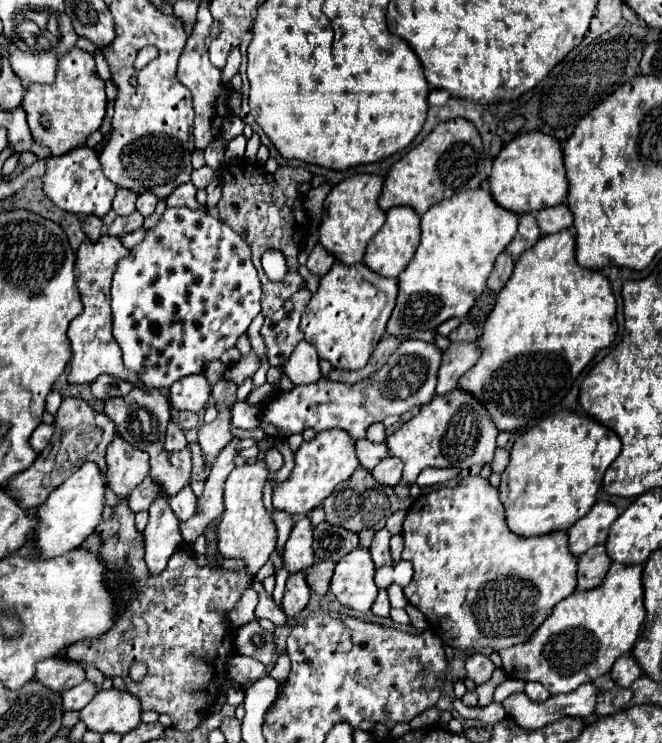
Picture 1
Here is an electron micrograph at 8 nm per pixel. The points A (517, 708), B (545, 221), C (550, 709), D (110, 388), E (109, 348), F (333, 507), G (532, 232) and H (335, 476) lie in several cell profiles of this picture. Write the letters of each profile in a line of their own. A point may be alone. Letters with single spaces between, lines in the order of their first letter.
A C
B
D
E
F
G
H

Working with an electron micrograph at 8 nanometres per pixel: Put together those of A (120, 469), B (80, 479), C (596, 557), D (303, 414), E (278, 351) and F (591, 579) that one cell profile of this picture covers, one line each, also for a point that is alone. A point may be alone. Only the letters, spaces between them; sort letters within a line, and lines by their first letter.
A
B
C F
D
E

